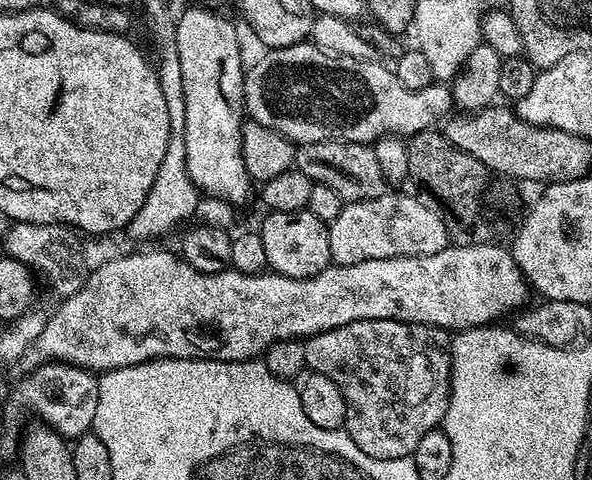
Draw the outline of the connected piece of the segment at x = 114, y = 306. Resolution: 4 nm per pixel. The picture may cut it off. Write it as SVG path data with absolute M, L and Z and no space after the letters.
M495 241L483 242L482 244L478 244L477 246L457 246L455 244L449 244L446 248L442 248L442 252L434 252L430 256L406 256L405 258L387 258L386 260L362 260L358 264L350 264L349 266L338 266L335 264L329 264L325 270L322 272L318 272L313 278L287 278L286 276L282 276L281 274L277 274L275 272L263 272L258 274L243 274L240 271L236 271L234 269L226 269L222 272L218 272L217 274L207 274L206 272L198 272L198 268L194 268L181 256L179 253L173 252L171 254L168 250L144 250L141 254L137 254L137 252L128 253L121 258L112 258L108 262L100 262L97 265L97 270L93 272L92 275L85 277L83 281L80 283L80 288L75 290L74 293L67 295L63 299L64 302L60 307L57 308L56 311L51 315L50 313L47 315L44 327L42 328L42 332L38 332L38 340L34 340L34 344L30 344L30 348L26 348L26 352L20 357L20 361L18 363L19 369L23 371L24 374L33 374L36 369L40 366L45 366L48 362L64 362L67 366L80 366L84 370L91 370L93 372L103 372L105 370L117 370L118 368L126 368L127 366L133 366L134 364L142 364L143 362L152 362L155 358L210 358L214 362L247 362L249 360L256 360L261 357L267 350L270 349L276 342L291 342L293 340L307 340L309 338L314 337L316 334L321 334L322 332L326 332L330 328L338 328L339 326L345 326L346 324L350 324L351 322L357 322L358 320L374 320L375 318L381 318L382 320L398 320L399 322L417 322L418 324L422 324L423 326L438 326L441 330L445 332L459 332L461 330L475 330L478 326L490 326L496 323L499 323L499 318L503 316L503 314L509 314L509 316L515 315L517 312L525 309L529 305L530 299L528 299L528 294L530 295L530 287L528 285L528 281L524 279L524 273L518 268L518 264L514 260L514 256L512 255L511 249L507 245L504 246L496 246L497 243Z

